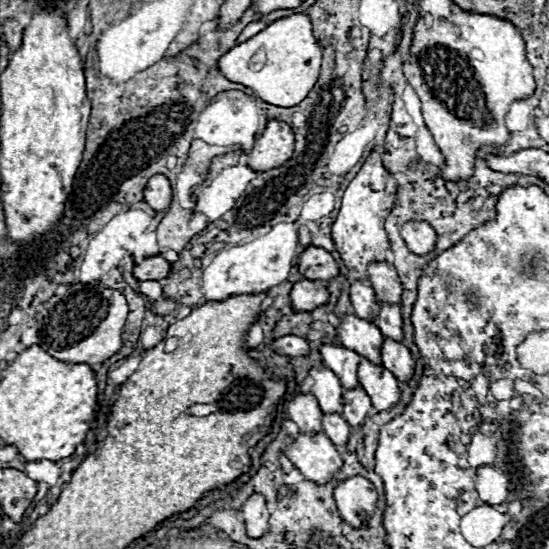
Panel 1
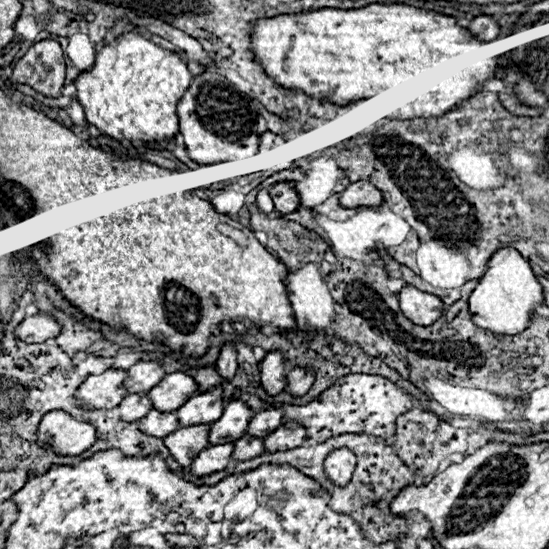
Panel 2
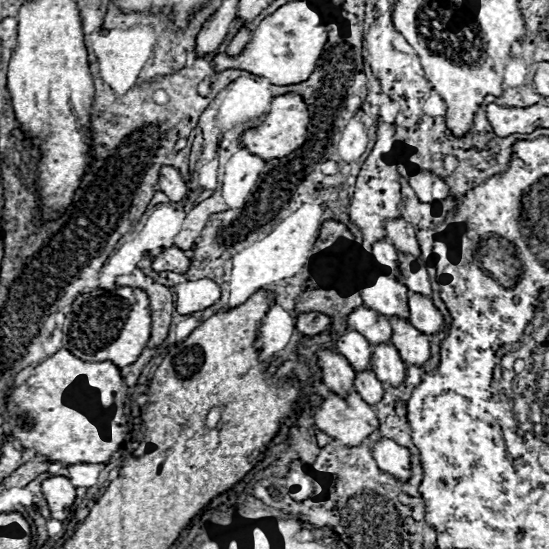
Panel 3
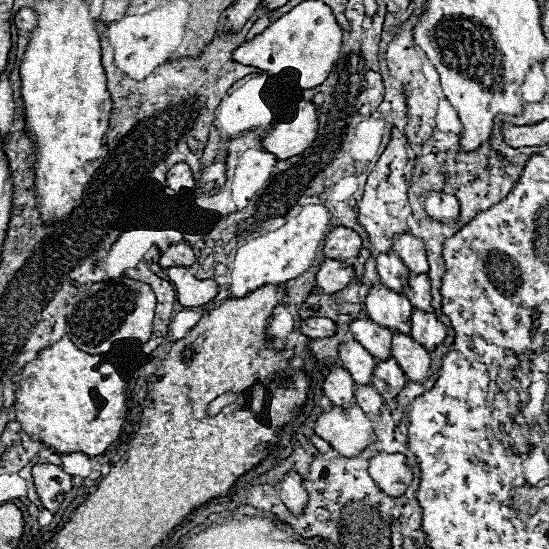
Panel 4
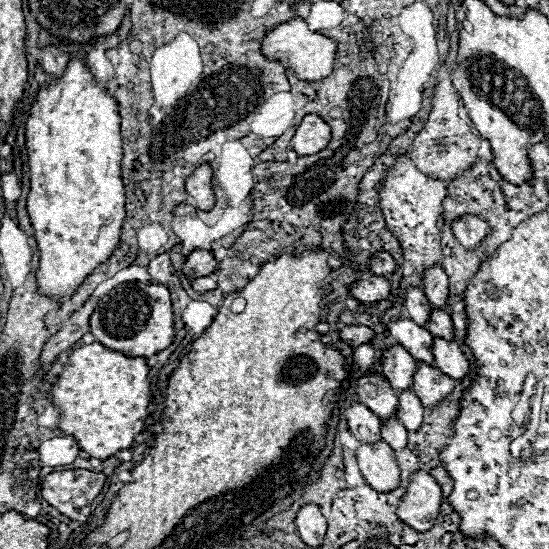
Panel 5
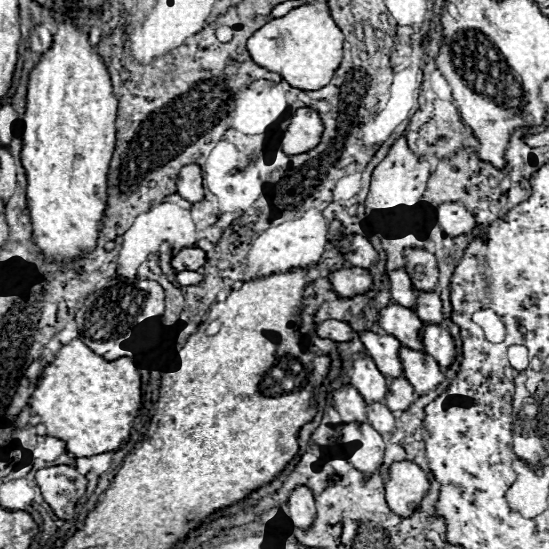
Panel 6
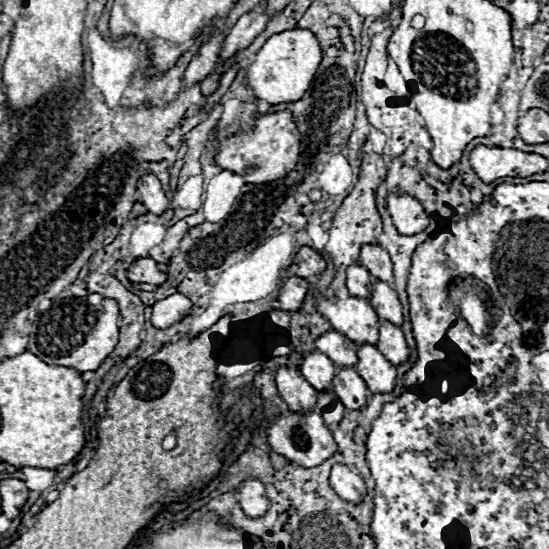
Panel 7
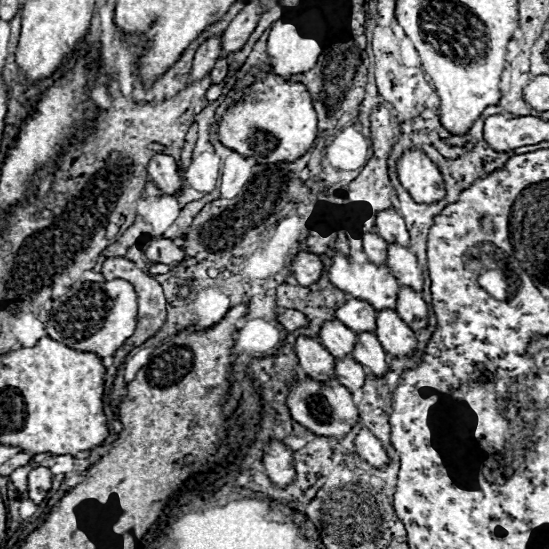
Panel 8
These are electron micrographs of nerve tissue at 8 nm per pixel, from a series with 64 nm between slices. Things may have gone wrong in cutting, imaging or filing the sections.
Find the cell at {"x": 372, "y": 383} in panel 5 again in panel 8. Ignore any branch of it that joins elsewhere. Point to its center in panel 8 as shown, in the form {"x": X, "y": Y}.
{"x": 339, "y": 341}

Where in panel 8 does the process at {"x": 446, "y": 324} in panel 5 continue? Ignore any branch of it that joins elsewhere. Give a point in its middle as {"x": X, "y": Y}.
{"x": 401, "y": 261}

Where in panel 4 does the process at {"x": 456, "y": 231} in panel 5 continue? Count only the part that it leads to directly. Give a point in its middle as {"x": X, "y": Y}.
{"x": 445, "y": 207}

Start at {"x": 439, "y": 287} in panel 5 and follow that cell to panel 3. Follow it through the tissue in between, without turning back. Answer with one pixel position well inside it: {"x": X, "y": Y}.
{"x": 403, "y": 234}

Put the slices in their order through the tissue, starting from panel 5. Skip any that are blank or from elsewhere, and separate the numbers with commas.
5, 2, 6, 1, 4, 3, 7, 8

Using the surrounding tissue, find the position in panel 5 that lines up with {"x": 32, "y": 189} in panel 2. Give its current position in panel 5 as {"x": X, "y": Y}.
{"x": 186, "y": 508}

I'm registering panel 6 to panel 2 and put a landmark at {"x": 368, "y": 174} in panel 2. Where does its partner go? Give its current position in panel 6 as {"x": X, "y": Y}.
{"x": 174, "y": 177}

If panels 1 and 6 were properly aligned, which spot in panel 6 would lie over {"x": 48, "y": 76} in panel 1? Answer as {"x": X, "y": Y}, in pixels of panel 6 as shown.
{"x": 71, "y": 70}

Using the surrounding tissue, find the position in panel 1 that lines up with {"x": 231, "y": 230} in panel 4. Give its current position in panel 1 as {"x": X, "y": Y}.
{"x": 201, "y": 243}

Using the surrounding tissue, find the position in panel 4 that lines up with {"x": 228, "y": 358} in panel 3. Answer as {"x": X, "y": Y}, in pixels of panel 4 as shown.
{"x": 224, "y": 355}

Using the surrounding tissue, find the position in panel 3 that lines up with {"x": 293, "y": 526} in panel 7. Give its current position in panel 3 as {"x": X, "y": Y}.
{"x": 337, "y": 499}

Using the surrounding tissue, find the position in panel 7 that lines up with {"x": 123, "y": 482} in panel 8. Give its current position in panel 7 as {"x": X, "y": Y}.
{"x": 92, "y": 498}

